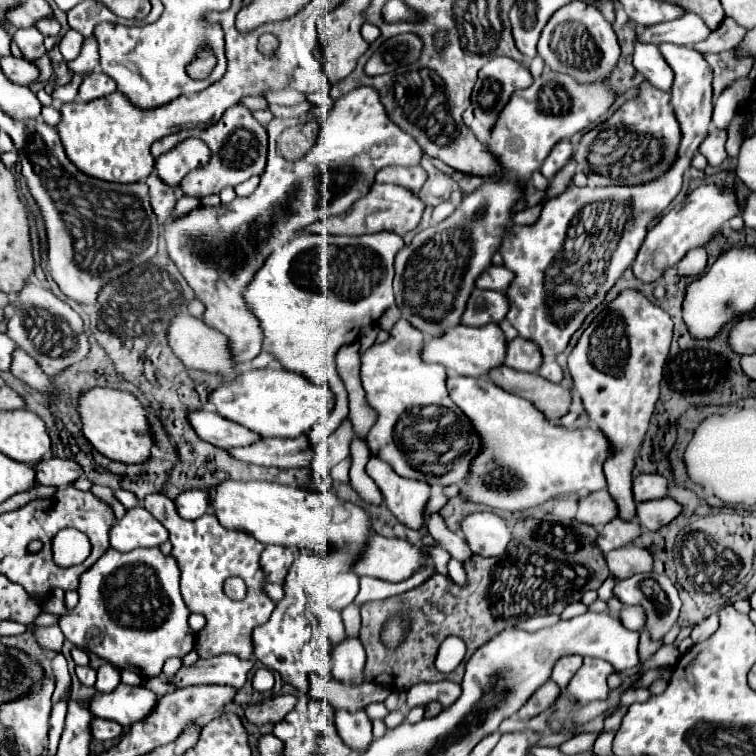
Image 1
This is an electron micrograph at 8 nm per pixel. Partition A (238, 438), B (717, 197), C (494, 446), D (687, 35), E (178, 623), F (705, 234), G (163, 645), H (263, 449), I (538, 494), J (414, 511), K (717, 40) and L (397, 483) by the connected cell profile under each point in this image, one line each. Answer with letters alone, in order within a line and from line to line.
A
B F
C I
D
E G
H
J L
K

